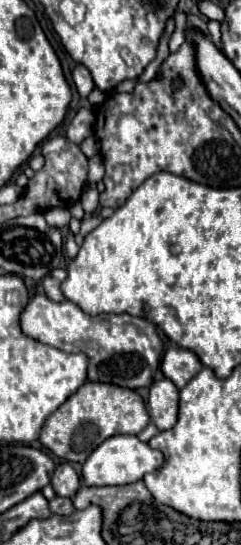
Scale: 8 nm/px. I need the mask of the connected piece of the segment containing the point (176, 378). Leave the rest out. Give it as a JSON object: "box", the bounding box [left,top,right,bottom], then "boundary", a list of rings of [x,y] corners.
{"box":[161,347,203,389],"boundary":[[[171,347],[161,361],[163,375],[167,379],[171,379],[179,389],[183,389],[201,369],[203,369],[203,365],[195,353],[177,349],[177,347]]]}

